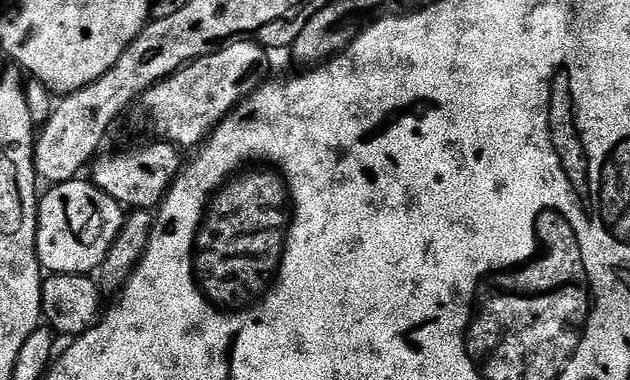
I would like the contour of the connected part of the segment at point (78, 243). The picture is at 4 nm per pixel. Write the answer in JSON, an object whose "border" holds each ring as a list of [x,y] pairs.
{"border":[[[82,176],[51,185],[47,190],[50,191],[47,194],[45,191],[38,200],[36,232],[38,261],[42,263],[43,271],[85,275],[97,271],[104,256],[108,256],[108,248],[112,248],[116,236],[120,236],[120,228],[126,223],[122,203]]]}

